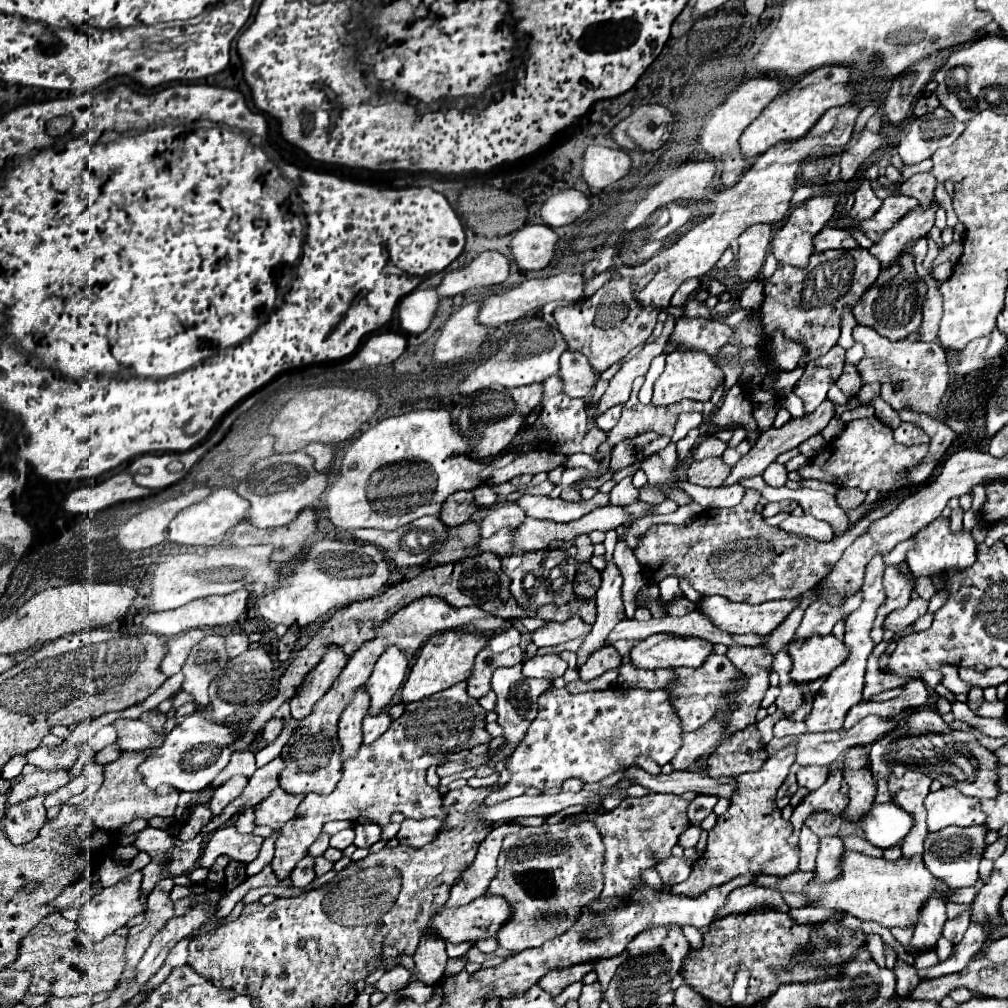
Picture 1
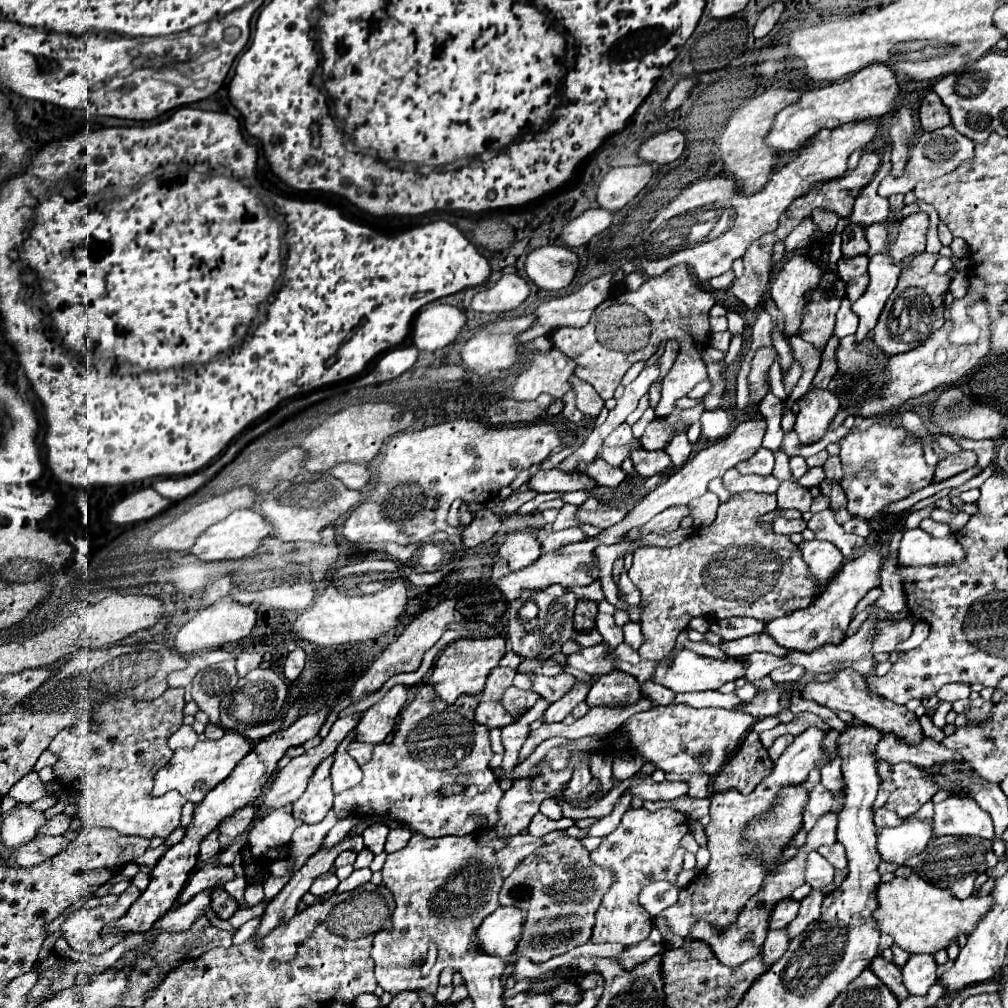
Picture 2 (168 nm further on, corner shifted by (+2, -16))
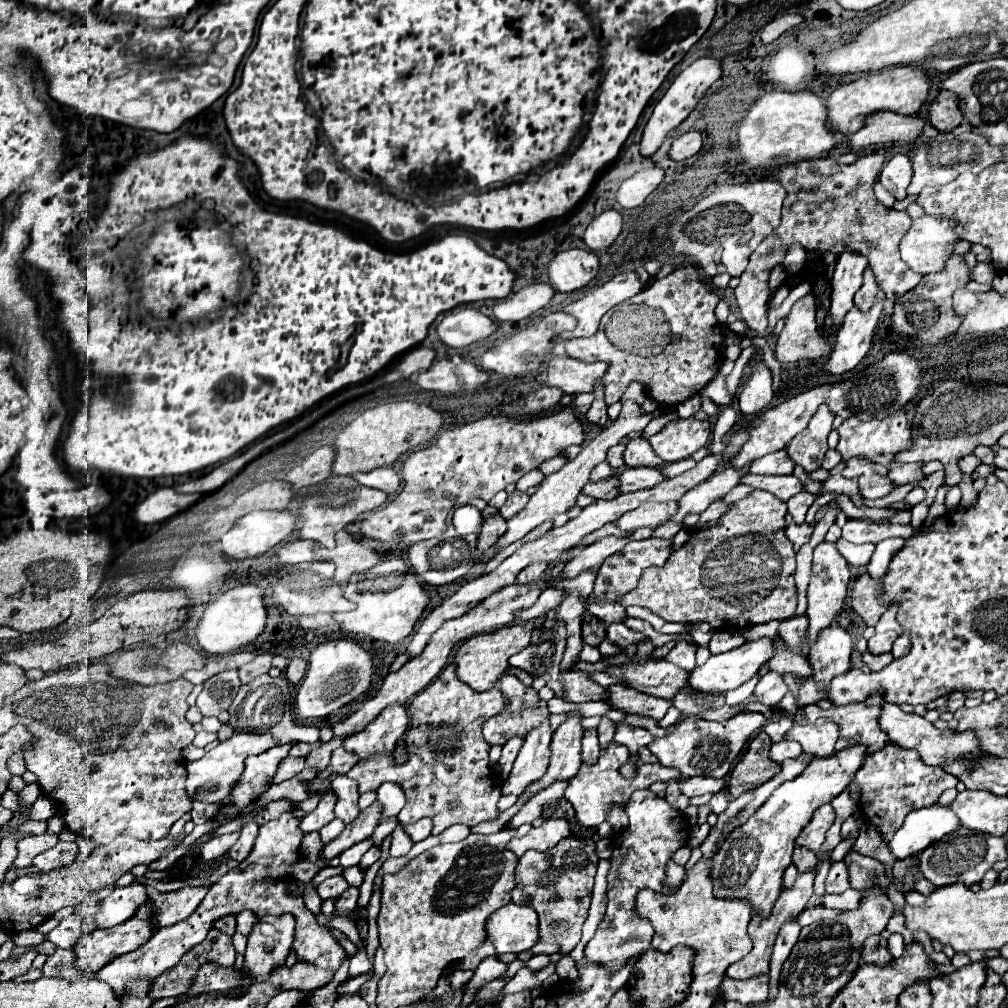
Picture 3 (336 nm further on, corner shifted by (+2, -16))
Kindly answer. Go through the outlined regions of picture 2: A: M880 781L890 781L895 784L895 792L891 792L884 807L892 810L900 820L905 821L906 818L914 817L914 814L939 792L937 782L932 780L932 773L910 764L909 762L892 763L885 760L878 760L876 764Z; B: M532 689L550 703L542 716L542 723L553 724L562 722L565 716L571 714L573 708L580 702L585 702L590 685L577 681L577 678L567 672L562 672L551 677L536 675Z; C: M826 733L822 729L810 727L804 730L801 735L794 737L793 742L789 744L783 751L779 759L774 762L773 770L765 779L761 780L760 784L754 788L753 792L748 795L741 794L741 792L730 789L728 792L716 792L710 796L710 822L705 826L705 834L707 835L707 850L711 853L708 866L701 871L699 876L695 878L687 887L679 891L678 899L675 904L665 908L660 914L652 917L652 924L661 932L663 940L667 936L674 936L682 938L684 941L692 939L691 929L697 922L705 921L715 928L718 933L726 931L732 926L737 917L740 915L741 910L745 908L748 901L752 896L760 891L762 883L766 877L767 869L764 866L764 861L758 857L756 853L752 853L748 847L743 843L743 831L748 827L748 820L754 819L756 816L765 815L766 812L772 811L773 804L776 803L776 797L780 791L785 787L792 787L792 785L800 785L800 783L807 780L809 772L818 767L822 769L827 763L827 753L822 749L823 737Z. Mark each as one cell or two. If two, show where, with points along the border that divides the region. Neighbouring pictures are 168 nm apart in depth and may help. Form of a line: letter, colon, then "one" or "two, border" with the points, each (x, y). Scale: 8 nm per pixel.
A: one
B: two, border (578, 681), (568, 692), (550, 703)
C: one

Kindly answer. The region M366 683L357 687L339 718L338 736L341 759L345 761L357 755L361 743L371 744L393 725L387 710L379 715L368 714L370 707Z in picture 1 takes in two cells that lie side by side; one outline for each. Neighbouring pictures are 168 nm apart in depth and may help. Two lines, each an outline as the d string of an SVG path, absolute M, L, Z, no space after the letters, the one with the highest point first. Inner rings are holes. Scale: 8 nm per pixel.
M366 683L357 687L351 695L346 708L339 718L338 736L341 747L341 759L345 761L357 755L362 740L362 721L370 707Z
M387 710L379 715L366 714L362 721L362 740L365 744L371 744L378 736L384 734L393 725L393 718Z

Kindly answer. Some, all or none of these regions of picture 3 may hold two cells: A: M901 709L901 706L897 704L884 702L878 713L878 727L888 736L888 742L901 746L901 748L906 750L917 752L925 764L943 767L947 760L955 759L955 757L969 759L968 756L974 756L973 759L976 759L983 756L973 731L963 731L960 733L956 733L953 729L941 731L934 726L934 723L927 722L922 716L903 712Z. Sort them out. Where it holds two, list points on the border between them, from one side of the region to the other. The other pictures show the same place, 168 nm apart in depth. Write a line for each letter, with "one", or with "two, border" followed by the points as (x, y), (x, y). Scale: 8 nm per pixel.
A: one

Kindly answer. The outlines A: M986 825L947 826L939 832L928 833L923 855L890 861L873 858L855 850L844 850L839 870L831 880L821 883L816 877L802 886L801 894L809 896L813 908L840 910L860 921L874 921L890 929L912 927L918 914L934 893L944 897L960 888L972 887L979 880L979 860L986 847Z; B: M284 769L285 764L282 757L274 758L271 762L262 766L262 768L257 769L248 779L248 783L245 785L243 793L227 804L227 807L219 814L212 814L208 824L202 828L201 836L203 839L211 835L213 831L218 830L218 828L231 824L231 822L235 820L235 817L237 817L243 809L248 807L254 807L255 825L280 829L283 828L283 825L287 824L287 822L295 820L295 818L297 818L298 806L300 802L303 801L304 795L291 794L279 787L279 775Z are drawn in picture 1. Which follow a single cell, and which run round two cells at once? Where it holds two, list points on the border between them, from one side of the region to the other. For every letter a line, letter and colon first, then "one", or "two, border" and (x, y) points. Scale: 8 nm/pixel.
A: two, border (922, 855), (922, 862), (927, 869), (952, 891)
B: two, border (278, 787), (275, 787), (253, 806)

